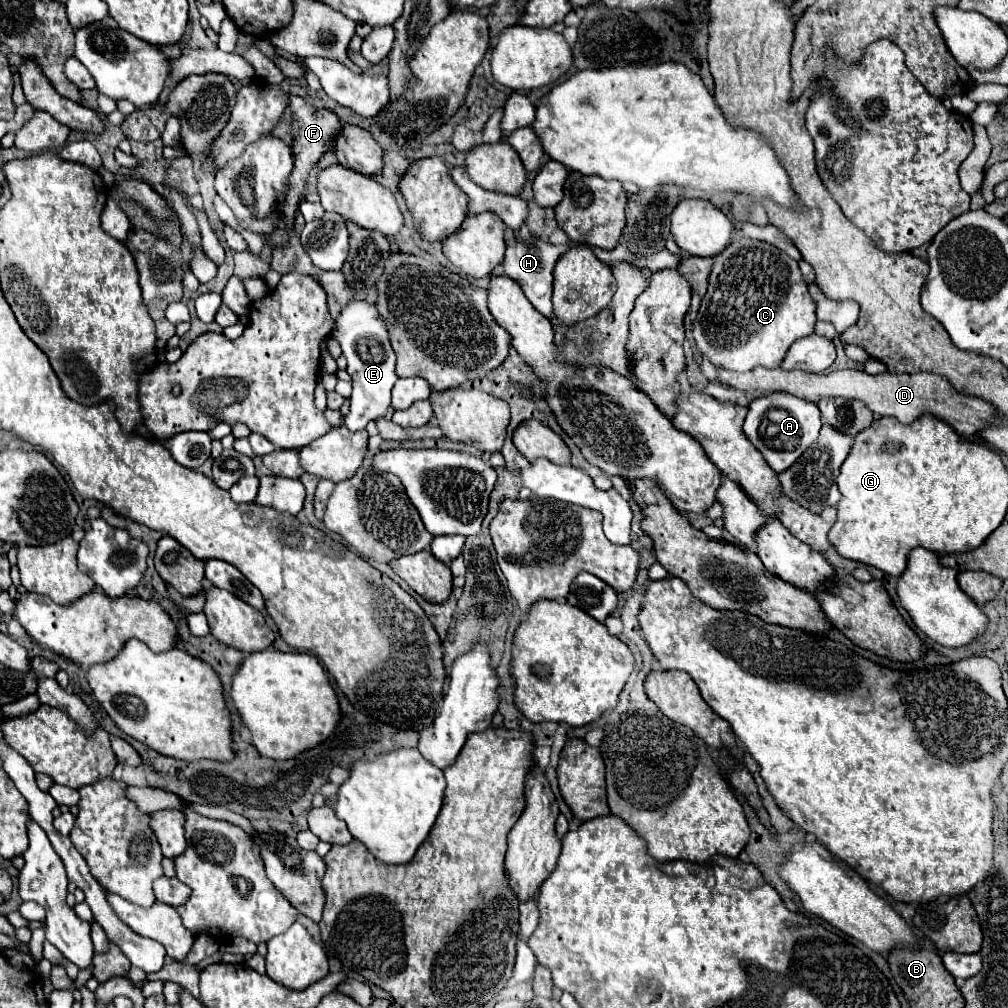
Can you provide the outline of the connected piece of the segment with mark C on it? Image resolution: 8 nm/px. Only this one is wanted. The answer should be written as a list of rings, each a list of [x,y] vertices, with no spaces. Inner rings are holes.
[[[738,235],[718,257],[708,277],[708,291],[702,299],[694,321],[694,339],[698,349],[716,365],[730,371],[750,371],[754,367],[780,367],[788,347],[806,335],[814,333],[816,303],[802,279],[798,263],[774,245]]]

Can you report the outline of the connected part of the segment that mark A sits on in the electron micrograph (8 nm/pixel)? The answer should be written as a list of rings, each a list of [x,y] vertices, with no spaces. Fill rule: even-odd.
[[[774,393],[754,399],[748,405],[748,415],[744,421],[746,437],[764,455],[776,473],[786,471],[794,461],[802,457],[802,453],[818,439],[820,427],[820,409],[814,403],[802,401],[800,397],[788,393]]]

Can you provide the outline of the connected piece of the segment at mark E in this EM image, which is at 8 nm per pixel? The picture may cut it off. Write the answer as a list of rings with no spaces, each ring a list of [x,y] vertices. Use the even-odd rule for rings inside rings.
[[[354,301],[346,309],[342,309],[336,319],[336,327],[332,337],[340,343],[342,353],[348,359],[348,375],[352,377],[352,397],[350,397],[350,413],[344,419],[344,425],[352,431],[360,431],[368,425],[368,421],[382,419],[390,407],[390,391],[398,381],[396,375],[396,355],[390,347],[390,339],[386,333],[386,325],[378,317],[376,305],[366,301]]]

